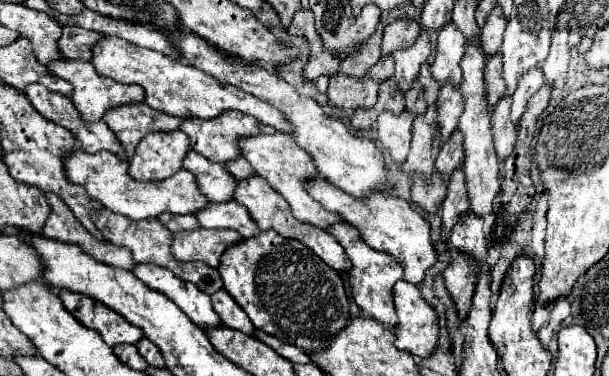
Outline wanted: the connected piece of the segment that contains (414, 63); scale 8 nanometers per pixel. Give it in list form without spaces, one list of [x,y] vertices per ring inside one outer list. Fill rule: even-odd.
[[[422,32],[416,38],[416,44],[412,44],[410,48],[400,48],[396,54],[392,54],[396,60],[394,80],[396,80],[400,92],[408,92],[412,88],[412,80],[418,76],[420,66],[428,60],[430,52],[432,52],[430,34]]]

